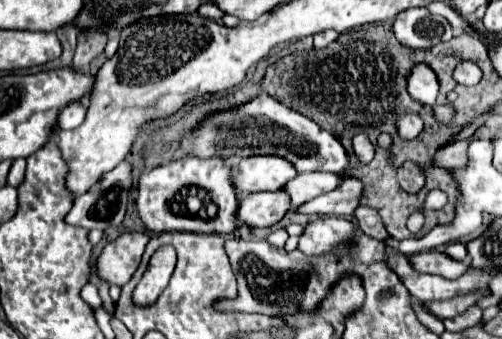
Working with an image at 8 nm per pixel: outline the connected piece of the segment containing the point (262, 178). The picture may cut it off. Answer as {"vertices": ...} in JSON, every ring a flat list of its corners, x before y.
{"vertices":[[252,156,236,164,232,170,232,184,236,188,236,198,240,200,244,194,280,190,294,176,294,166,290,166,284,158]]}

